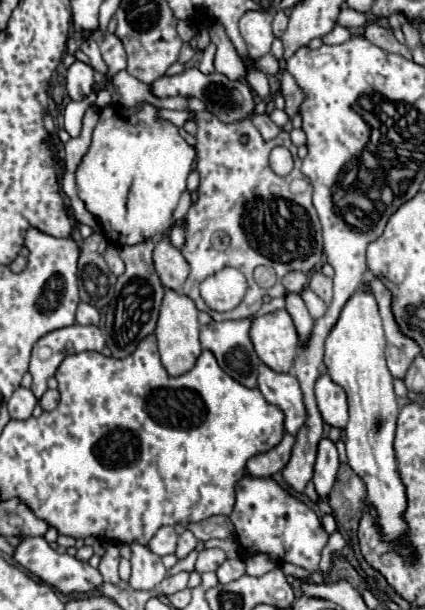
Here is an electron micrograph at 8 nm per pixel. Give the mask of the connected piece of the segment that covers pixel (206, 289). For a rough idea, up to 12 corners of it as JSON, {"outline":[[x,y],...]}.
{"outline":[[226,267],[202,281],[210,309],[228,311],[244,297],[244,275]]}

